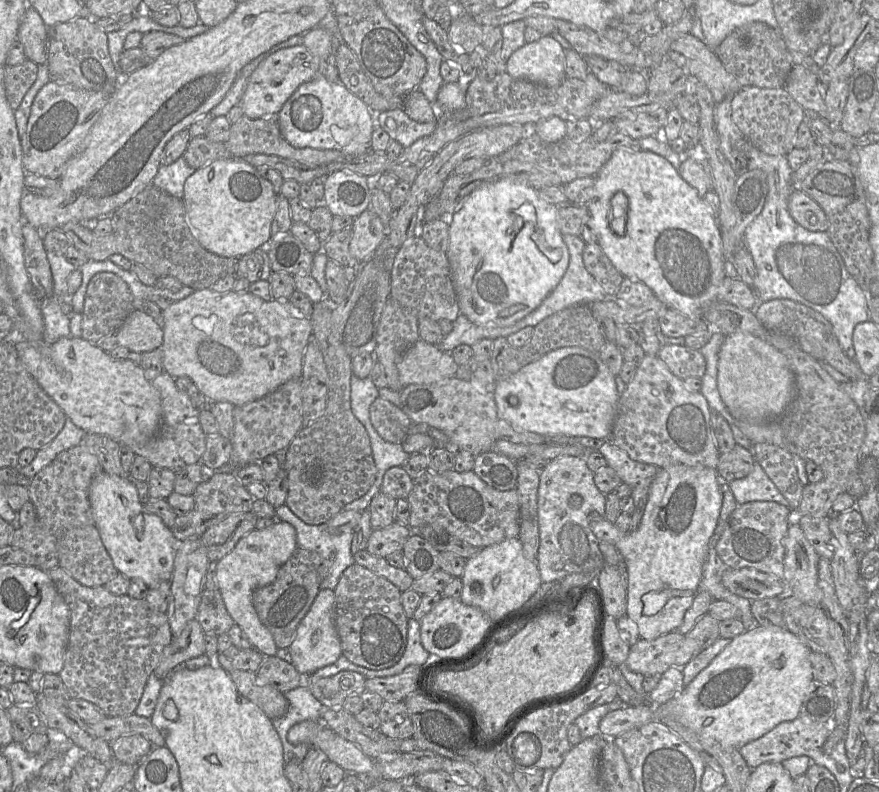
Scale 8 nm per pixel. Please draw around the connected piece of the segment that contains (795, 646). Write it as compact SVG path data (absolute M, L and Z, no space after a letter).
M758 625L752 630L745 630L731 639L722 652L675 697L664 704L651 704L647 701L640 706L609 712L600 721L601 734L617 737L648 723L673 718L701 738L713 739L723 747L738 749L762 737L781 722L792 721L799 716L800 707L814 679L810 653L810 648L786 628Z

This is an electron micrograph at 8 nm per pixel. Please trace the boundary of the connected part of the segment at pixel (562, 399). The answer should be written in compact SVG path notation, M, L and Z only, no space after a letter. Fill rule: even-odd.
M579 347L556 349L545 354L539 360L524 366L509 378L496 382L493 394L498 418L507 421L517 432L533 432L543 436L566 435L608 440L617 416L620 399L615 377L598 353ZM511 395L518 398L516 406L511 406L508 402Z

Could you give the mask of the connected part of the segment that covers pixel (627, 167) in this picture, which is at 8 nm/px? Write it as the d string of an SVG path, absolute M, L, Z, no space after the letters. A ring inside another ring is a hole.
M616 149L597 173L593 196L586 206L595 223L599 245L624 277L646 284L669 310L693 320L703 319L704 309L718 301L718 291L726 277L727 259L723 253L721 229L717 216L704 197L699 196L667 159L649 150ZM618 191L628 197L624 234L615 233L610 226L611 200Z

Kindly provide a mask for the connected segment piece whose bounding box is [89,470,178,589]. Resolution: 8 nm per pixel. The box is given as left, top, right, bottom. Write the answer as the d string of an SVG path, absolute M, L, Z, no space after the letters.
M100 471L90 485L89 501L94 525L120 574L129 579L142 580L149 589L158 587L165 580L171 580L178 541L161 518L144 508L130 477L119 477Z

